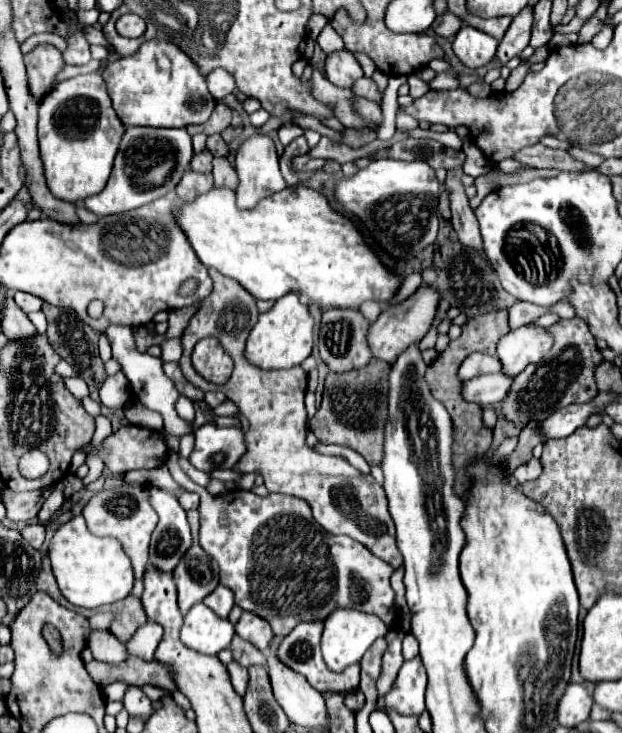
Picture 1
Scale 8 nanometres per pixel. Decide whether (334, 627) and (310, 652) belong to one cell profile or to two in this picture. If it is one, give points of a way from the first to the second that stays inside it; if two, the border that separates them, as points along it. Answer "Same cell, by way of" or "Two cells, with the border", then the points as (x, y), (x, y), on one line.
Two cells, with the border (324, 621), (320, 647), (328, 669), (332, 670), (332, 673), (342, 673), (350, 665), (360, 663)

